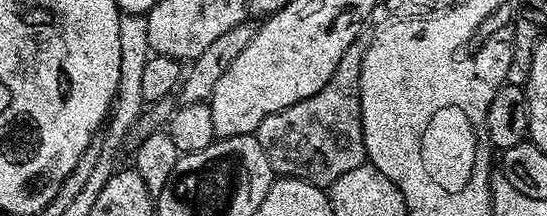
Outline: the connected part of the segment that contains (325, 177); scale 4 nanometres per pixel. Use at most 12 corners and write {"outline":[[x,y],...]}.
{"outline":[[358,37],[331,81],[255,132],[278,176],[328,189],[366,162]]}

